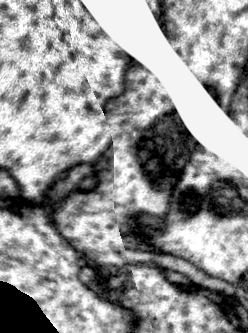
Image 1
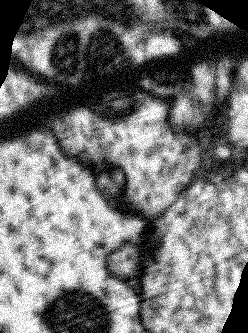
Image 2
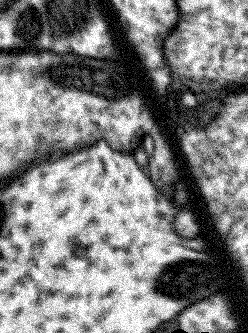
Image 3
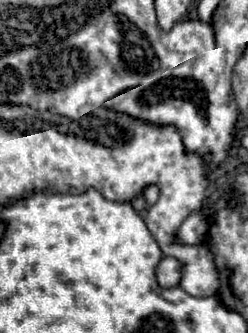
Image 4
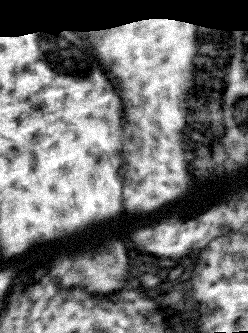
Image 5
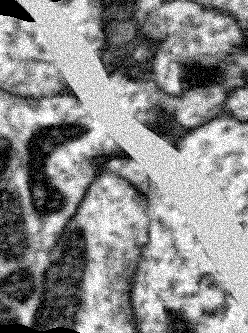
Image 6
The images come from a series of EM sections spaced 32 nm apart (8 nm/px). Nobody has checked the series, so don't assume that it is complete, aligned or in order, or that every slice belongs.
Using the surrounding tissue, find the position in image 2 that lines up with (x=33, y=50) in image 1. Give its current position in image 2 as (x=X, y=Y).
(x=5, y=262)

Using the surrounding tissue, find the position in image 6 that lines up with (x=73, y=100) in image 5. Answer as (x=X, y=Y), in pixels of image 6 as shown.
(x=167, y=279)

